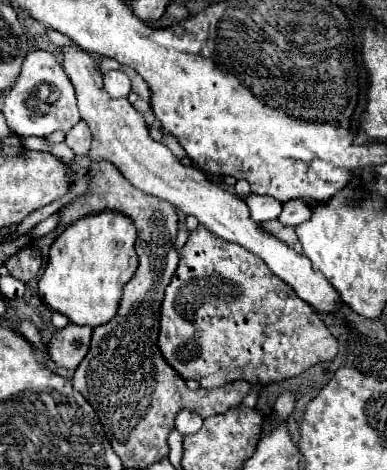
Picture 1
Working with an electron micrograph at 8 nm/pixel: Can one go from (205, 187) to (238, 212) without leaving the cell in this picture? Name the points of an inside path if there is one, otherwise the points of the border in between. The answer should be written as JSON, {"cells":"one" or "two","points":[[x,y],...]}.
{"cells":"one","points":[[220,200]]}

